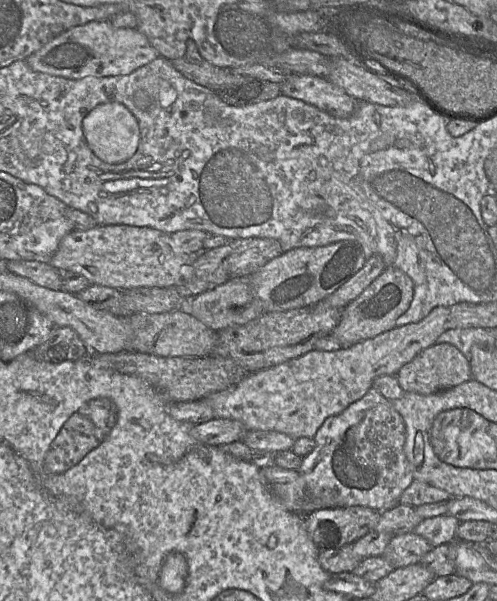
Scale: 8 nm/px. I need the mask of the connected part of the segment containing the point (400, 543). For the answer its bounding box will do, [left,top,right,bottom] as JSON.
[381,532,432,569]

